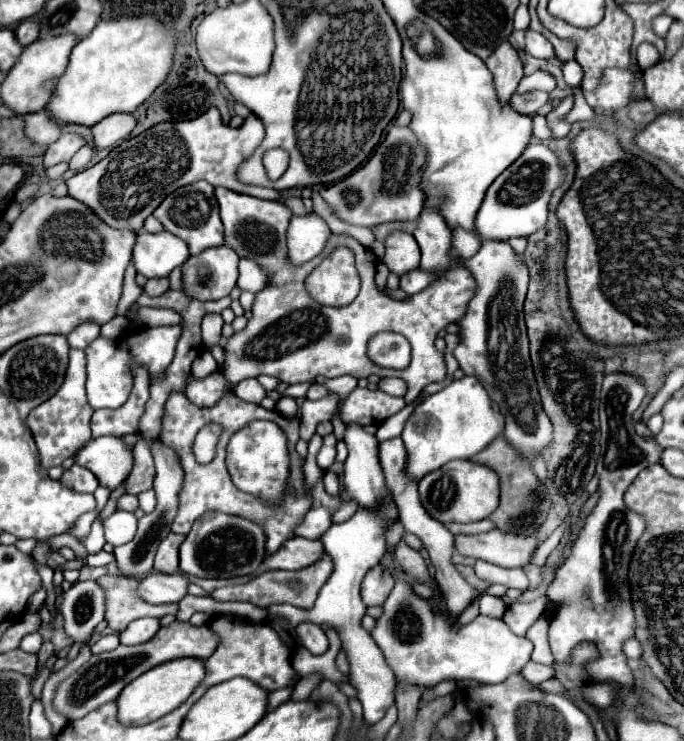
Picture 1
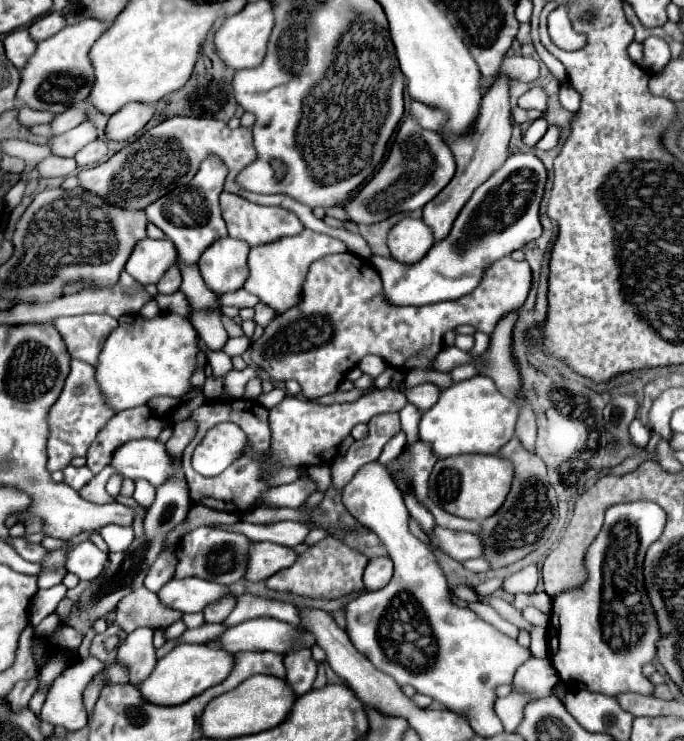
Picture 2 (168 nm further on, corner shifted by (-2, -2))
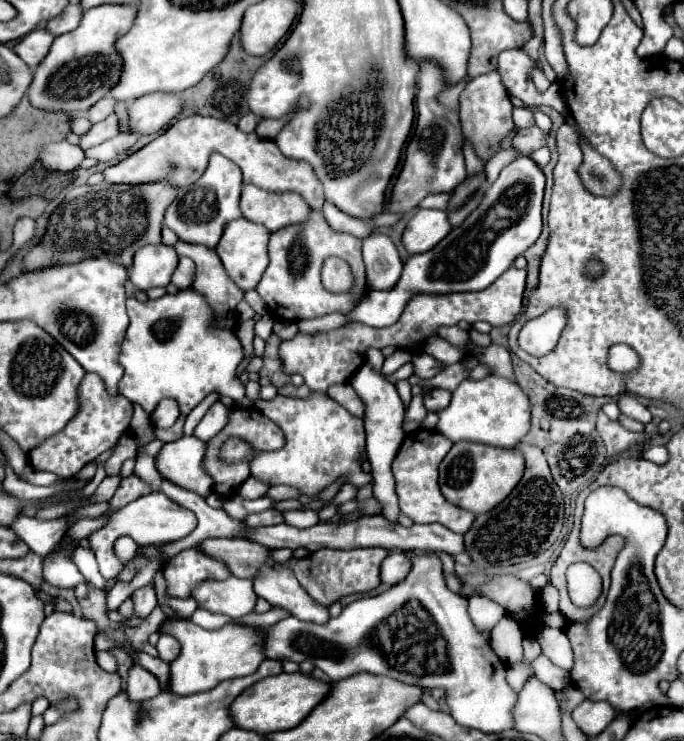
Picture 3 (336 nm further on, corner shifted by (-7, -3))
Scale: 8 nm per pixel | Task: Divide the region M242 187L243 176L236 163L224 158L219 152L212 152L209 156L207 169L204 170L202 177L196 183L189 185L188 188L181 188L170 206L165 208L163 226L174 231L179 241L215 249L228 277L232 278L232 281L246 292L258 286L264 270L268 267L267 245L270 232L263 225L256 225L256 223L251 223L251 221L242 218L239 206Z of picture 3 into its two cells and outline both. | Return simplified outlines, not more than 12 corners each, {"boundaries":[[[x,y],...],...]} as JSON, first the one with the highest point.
{"boundaries":[[[219,152],[165,208],[179,241],[215,249],[242,218],[243,176]],[[244,218],[226,226],[216,254],[245,292],[268,267],[270,232]]]}

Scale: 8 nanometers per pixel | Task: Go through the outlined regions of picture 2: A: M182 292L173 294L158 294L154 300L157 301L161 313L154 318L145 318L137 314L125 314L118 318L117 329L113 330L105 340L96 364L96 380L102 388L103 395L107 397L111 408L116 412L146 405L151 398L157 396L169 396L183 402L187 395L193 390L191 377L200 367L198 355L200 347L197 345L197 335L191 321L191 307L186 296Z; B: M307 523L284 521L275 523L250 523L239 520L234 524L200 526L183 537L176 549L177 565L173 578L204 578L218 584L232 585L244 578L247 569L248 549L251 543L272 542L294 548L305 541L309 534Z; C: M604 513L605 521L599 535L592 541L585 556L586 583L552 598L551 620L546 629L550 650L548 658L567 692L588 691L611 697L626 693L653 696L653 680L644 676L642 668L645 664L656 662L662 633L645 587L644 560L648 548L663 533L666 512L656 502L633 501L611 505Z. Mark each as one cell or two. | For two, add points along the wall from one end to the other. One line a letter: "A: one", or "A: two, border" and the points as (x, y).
A: two, border (161, 312), (175, 312), (187, 319)
B: two, border (213, 527), (242, 534), (252, 542)
C: one

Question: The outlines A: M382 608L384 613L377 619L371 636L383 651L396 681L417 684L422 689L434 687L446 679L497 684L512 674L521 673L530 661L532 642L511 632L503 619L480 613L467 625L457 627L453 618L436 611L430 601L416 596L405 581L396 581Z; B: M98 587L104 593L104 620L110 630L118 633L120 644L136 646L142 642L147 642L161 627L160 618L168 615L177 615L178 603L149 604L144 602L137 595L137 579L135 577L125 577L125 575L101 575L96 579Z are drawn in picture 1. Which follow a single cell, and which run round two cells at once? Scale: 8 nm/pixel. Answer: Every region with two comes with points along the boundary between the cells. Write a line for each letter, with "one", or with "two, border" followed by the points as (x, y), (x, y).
A: one
B: two, border (159, 618), (154, 616), (139, 617), (118, 633)

